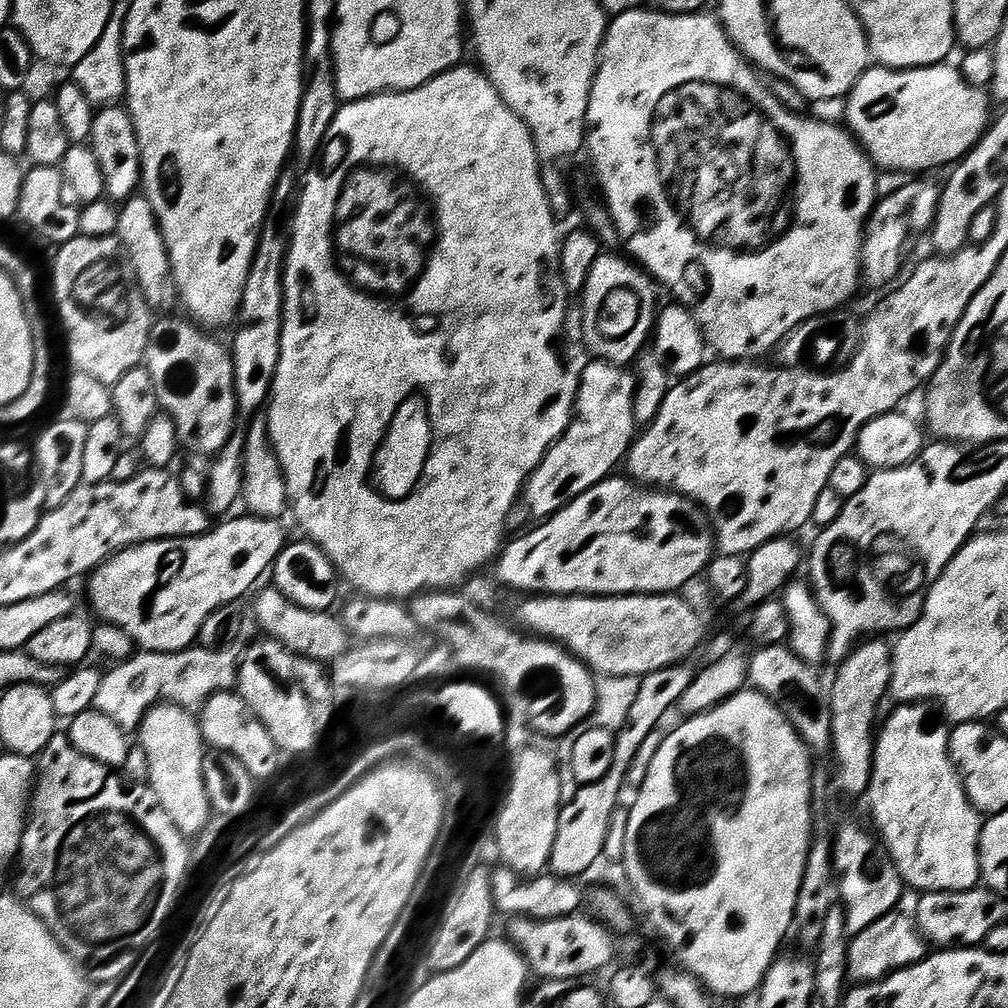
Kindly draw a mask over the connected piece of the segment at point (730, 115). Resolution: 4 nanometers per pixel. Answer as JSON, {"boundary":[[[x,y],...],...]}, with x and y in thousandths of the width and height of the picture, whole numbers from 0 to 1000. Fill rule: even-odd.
{"boundary":[[[646,7],[630,8],[616,16],[607,16],[603,25],[603,33],[599,35],[599,44],[595,47],[595,67],[591,71],[591,76],[587,82],[585,89],[585,101],[581,109],[581,155],[587,158],[587,167],[591,170],[591,175],[595,178],[595,187],[599,189],[597,195],[598,201],[601,203],[603,211],[607,213],[607,218],[611,222],[611,227],[615,233],[618,245],[623,245],[628,250],[626,253],[641,267],[648,279],[660,282],[665,289],[668,290],[670,297],[678,302],[687,314],[692,319],[692,323],[696,327],[699,338],[707,350],[711,349],[711,354],[717,355],[722,359],[750,359],[761,349],[769,350],[771,346],[777,342],[786,328],[796,319],[807,317],[810,313],[828,311],[828,306],[833,306],[852,286],[855,286],[855,259],[857,256],[857,231],[861,224],[861,215],[865,213],[871,201],[871,193],[869,194],[869,174],[871,168],[866,163],[865,158],[861,156],[860,151],[853,146],[849,136],[841,130],[840,126],[829,123],[820,123],[817,119],[801,119],[801,114],[790,114],[785,111],[768,97],[768,93],[758,84],[757,78],[748,70],[747,64],[734,55],[733,48],[726,43],[721,32],[718,30],[717,24],[709,15],[698,16],[702,14],[688,14],[685,16],[670,16],[667,12],[658,10],[650,10],[646,12]]]}

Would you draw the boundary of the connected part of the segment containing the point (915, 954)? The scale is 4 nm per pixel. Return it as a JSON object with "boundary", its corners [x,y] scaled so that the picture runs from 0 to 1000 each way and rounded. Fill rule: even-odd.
{"boundary":[[[890,903],[871,911],[867,919],[848,926],[841,938],[841,972],[849,976],[866,976],[868,972],[878,972],[884,964],[907,958],[923,947],[923,938],[913,926],[904,908],[896,909]]]}

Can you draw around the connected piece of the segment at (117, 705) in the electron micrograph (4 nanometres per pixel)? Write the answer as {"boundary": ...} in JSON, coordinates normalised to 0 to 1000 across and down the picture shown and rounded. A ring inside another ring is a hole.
{"boundary":[[[191,641],[180,647],[136,646],[127,655],[120,655],[100,675],[91,702],[105,708],[128,728],[138,723],[145,707],[161,697],[176,698],[178,702],[197,704],[212,688],[234,683],[236,651],[233,646],[213,647]]]}

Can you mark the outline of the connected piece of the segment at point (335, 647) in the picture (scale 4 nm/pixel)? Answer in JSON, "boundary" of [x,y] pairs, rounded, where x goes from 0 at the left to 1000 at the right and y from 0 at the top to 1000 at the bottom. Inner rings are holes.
{"boundary":[[[273,581],[265,582],[257,584],[259,587],[254,595],[254,615],[266,626],[263,628],[269,634],[279,635],[295,652],[314,657],[332,657],[345,646],[347,628],[336,610],[298,603],[292,597],[288,597],[288,593],[280,590]]]}

